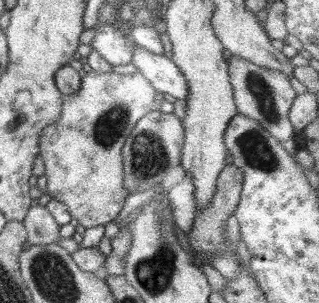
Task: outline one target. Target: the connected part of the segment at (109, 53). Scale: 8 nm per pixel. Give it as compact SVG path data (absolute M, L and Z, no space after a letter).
M97 24L94 29L92 48L99 52L103 59L114 68L117 65L132 64L133 44L129 42L127 35L121 35L105 24Z

